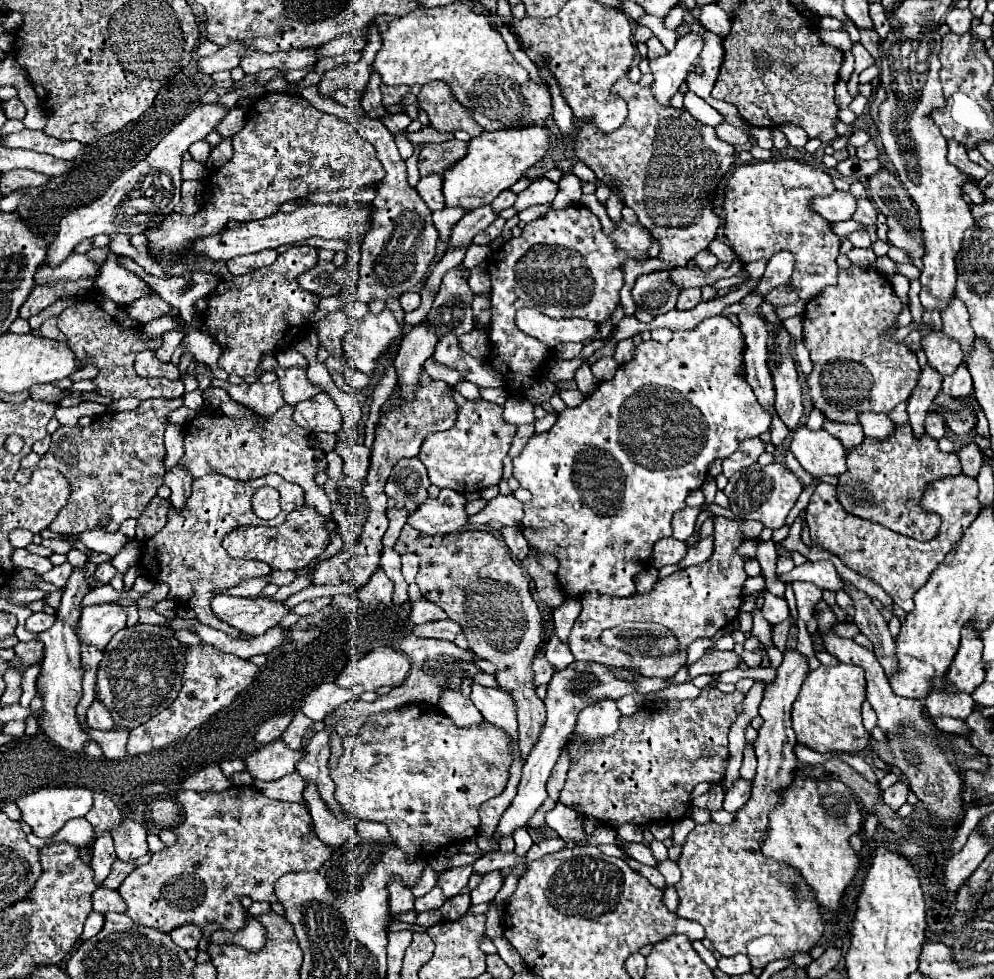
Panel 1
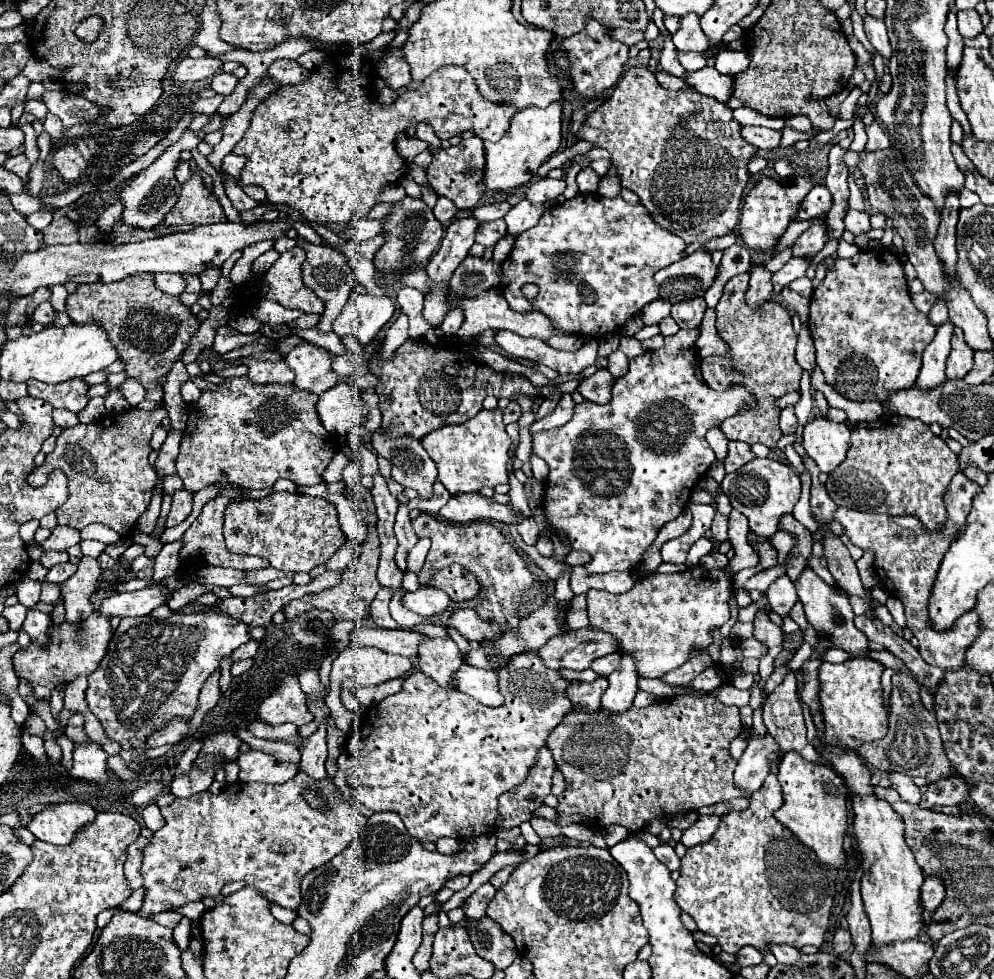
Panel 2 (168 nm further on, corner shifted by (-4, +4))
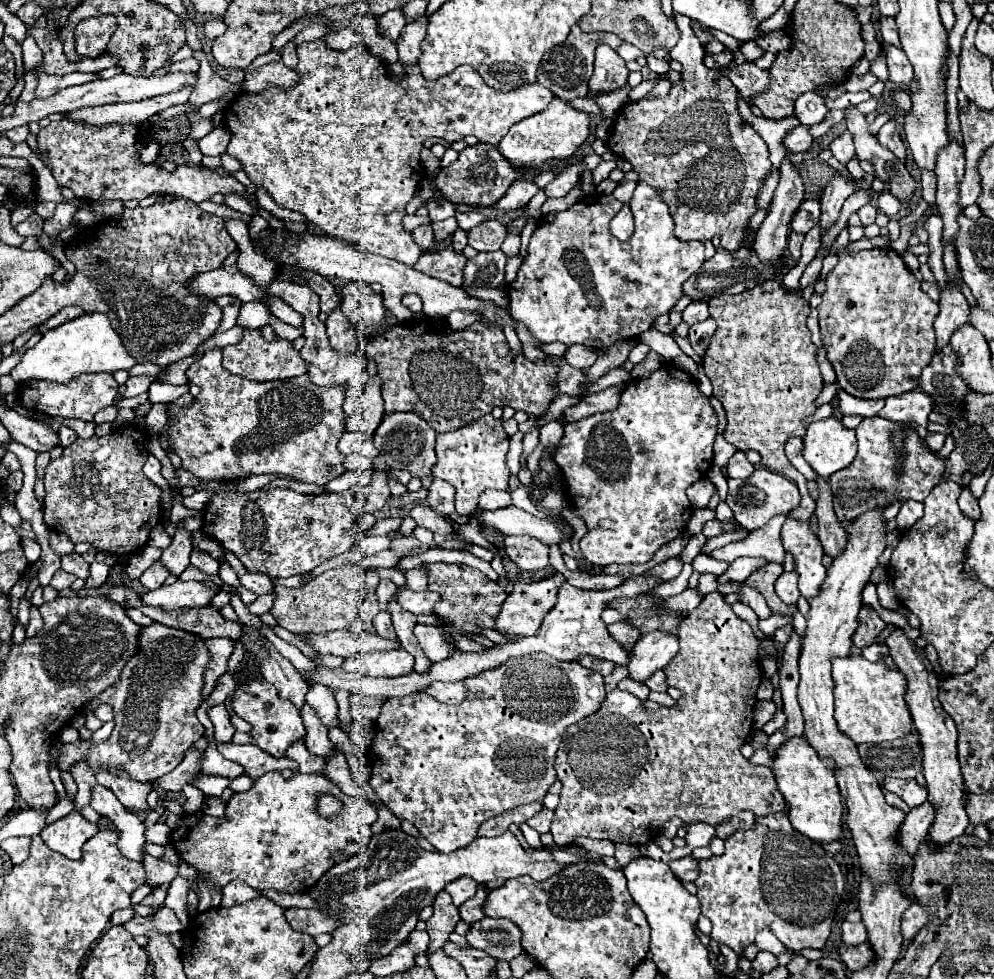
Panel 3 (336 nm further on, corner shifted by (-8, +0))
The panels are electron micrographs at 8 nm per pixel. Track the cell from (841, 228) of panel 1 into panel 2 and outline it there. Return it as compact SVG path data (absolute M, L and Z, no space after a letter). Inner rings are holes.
M825 214L817 216L815 222L797 238L793 244L793 256L813 256L825 246L825 226L823 226Z

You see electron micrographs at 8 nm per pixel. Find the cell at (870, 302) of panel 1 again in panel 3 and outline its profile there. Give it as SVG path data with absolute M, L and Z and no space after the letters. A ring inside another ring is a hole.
M893 248L861 250L857 254L841 250L837 256L839 264L827 274L827 290L823 292L823 302L817 308L821 342L827 352L827 360L837 374L837 384L847 394L865 400L879 400L915 390L921 370L929 364L935 352L933 320L937 318L937 304L921 290L921 284Z

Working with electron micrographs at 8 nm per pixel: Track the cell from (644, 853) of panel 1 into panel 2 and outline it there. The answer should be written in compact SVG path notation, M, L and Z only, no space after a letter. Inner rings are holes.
M661 844L661 846L653 848L653 852L669 870L679 870L681 868L681 860L679 860L679 856L675 854L675 850L669 844Z

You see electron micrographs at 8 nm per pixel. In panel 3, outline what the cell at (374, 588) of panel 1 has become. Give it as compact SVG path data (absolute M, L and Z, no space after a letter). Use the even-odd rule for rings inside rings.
M381 610L381 612L373 618L373 626L375 626L375 632L377 632L379 636L383 636L383 638L395 638L395 630L393 630L389 612Z

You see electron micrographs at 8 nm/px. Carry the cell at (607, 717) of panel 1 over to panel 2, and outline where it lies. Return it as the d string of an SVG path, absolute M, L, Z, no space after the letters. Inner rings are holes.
M627 652L621 654L621 662L617 670L607 680L609 680L609 688L601 698L601 708L613 714L625 712L633 704L633 696L637 694L639 672L633 656L629 656Z

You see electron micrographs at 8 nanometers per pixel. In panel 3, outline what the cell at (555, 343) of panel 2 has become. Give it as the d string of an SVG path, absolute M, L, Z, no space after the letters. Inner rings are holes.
M573 344L565 350L565 356L563 356L571 366L575 368L589 368L595 360L597 360L597 352L593 348L585 348L585 346L579 346L579 344Z

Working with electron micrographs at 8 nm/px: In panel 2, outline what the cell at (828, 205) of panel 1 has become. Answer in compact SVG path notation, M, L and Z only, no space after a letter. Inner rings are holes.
M813 186L809 196L803 198L799 212L795 216L795 222L803 222L803 220L811 220L815 216L819 216L821 212L827 212L833 204L833 198L829 196L829 190L825 186Z

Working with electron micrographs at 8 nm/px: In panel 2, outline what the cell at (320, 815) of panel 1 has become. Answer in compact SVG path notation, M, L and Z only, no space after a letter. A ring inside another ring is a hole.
M321 724L315 734L301 742L301 770L307 772L311 778L321 780L327 776L325 760L327 760L327 734L325 726Z

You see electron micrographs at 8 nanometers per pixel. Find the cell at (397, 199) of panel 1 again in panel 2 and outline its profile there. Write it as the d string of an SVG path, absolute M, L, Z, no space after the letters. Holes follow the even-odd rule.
M405 196L401 202L393 206L387 222L383 224L383 232L389 238L387 244L375 254L373 262L377 270L389 276L393 276L393 272L405 272L405 268L415 268L417 264L425 264L443 238L443 226L433 216L433 210L427 208L423 200L413 200L411 196Z

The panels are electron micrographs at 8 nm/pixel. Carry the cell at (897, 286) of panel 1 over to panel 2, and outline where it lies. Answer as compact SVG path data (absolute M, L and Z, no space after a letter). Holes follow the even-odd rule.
M937 300L935 302L935 306L931 308L931 312L929 312L929 318L933 320L933 324L937 326L941 320L947 320L949 316L947 316L947 308L945 308L945 304L943 304L943 300Z

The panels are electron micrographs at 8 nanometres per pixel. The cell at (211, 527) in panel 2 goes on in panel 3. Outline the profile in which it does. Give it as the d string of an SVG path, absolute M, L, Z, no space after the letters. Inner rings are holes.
M223 550L223 554L225 554L225 560L233 566L233 570L239 574L243 588L255 592L257 596L261 596L261 594L271 594L271 592L273 592L273 584L271 584L269 576L265 576L263 572L249 572L231 552L225 552L225 550Z

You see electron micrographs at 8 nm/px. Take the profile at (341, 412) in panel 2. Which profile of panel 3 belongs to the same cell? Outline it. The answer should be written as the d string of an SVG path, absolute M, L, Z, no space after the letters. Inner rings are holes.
M373 376L363 392L363 402L353 416L345 416L345 432L360 432L366 440L373 438L373 432L383 418L383 398L381 398L381 378Z

